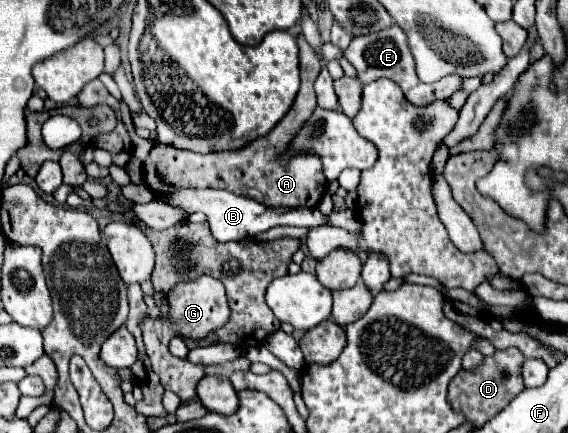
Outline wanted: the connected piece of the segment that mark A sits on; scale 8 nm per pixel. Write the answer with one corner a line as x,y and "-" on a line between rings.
299,36
297,42
299,42
299,58
301,58
301,88
291,110
279,120
279,124
271,132
267,132
267,136
255,138
239,150
209,152
209,154
179,150
175,146
167,146
167,144
161,144
159,140
153,140
153,150
149,158
143,162
143,174
145,174
147,186
157,194
177,192
183,188
195,188
195,190
223,188
241,196
247,196
251,188
257,188
257,200
261,204
287,206
287,208
317,206
327,184
321,158
317,154
305,152
299,156
295,154
295,158
291,158
287,164
279,162
281,152
287,152
291,148
291,138
299,134
303,124
311,118
311,114
317,108
313,82
321,72
323,64
303,36

